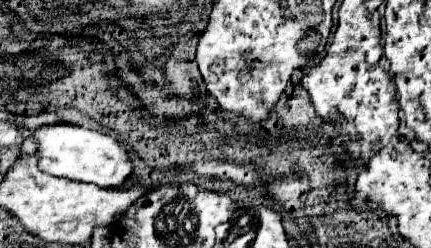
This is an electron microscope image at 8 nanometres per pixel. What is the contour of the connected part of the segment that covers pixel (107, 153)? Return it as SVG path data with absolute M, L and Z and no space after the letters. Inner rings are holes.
M61 124L61 126L43 126L35 130L35 136L39 142L37 148L39 168L53 176L77 182L91 182L101 188L119 188L129 180L133 172L133 162L127 154L127 148L109 134L95 132L83 126Z

